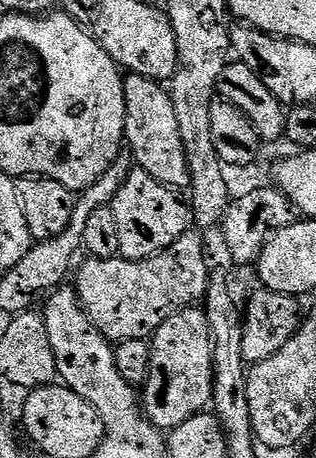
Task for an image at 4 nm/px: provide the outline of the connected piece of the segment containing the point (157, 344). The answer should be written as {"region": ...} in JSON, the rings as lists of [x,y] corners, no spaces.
{"region":[[[182,308],[169,315],[152,335],[148,378],[143,383],[145,417],[162,432],[202,413],[213,397],[213,341],[201,308]]]}

